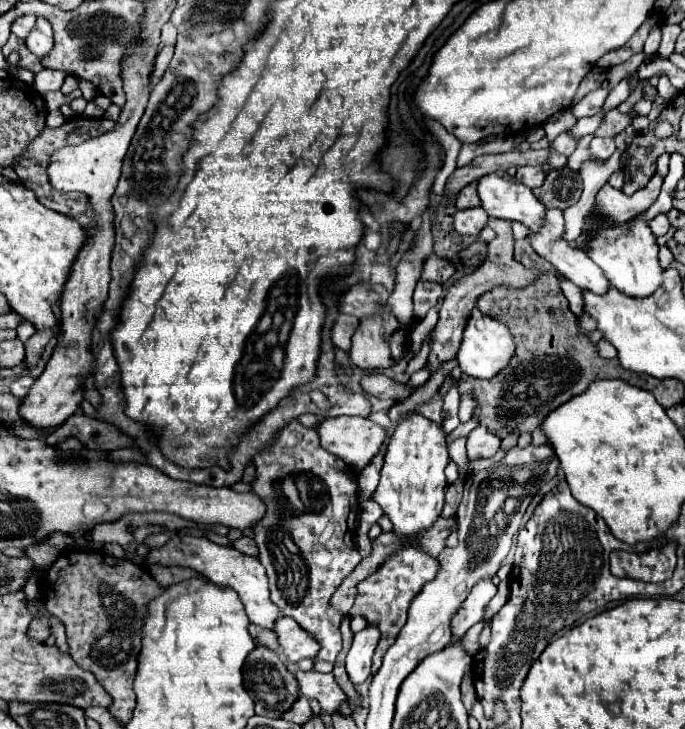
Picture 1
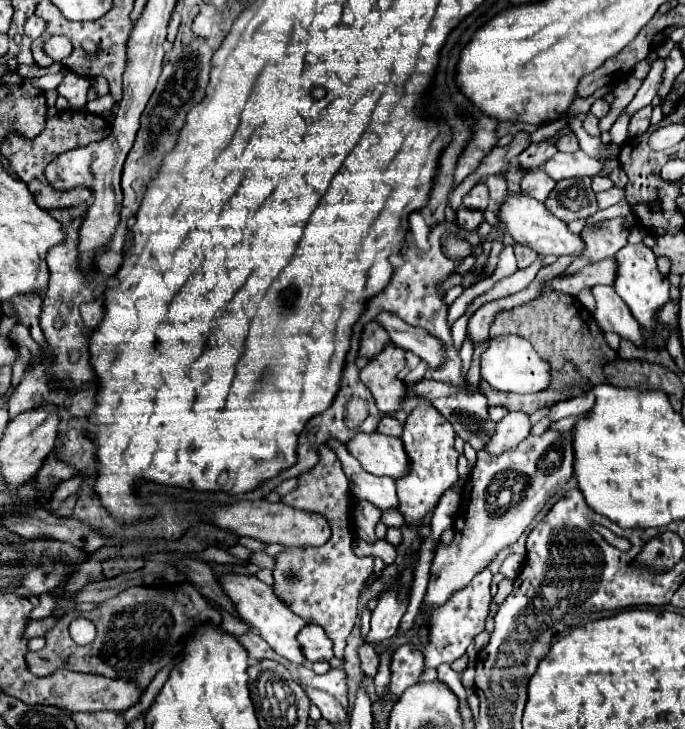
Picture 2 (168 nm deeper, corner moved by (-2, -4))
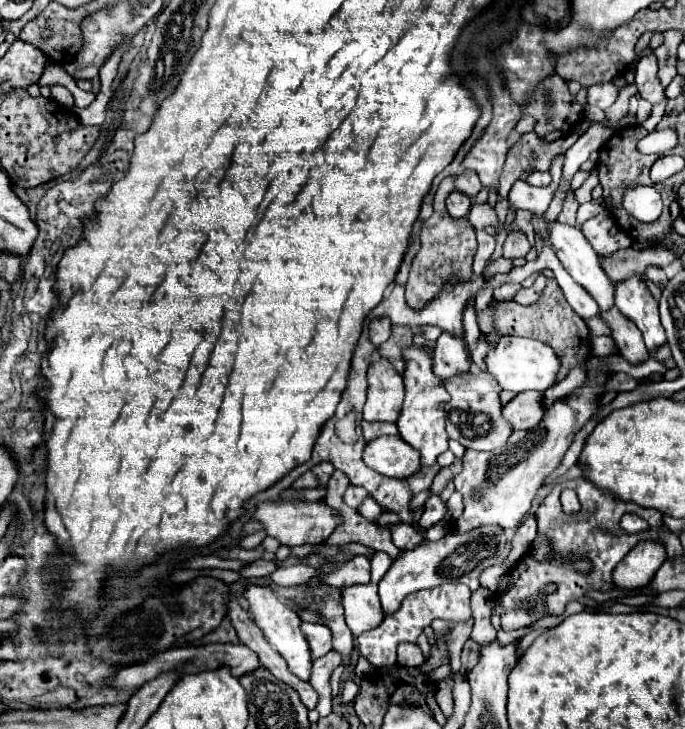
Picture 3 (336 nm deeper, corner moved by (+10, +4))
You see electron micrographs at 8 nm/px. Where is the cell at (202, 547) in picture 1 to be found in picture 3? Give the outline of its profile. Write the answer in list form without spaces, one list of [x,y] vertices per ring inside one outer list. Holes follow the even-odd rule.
[[[248,584],[244,590],[244,602],[248,606],[248,612],[254,616],[256,626],[260,626],[260,630],[264,632],[266,640],[270,642],[272,648],[276,648],[276,652],[280,652],[284,656],[284,660],[288,662],[288,670],[298,676],[300,680],[308,682],[310,680],[310,668],[312,668],[312,656],[310,656],[310,646],[308,640],[304,638],[302,630],[300,630],[300,618],[294,610],[290,610],[288,606],[284,606],[276,594],[266,588],[266,586],[258,586],[258,584]]]

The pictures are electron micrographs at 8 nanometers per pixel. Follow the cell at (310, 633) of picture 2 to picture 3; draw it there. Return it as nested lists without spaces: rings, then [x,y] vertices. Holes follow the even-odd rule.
[[[302,622],[302,632],[310,644],[312,656],[320,658],[332,650],[332,632],[330,628],[322,624],[312,624],[312,622]]]

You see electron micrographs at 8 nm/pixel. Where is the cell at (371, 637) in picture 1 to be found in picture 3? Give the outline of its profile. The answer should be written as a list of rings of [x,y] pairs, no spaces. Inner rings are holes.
[[[490,524],[490,526],[478,526],[464,534],[448,530],[444,538],[436,542],[422,542],[414,550],[400,554],[392,562],[386,576],[380,580],[380,598],[384,614],[394,614],[400,608],[400,602],[414,590],[434,588],[444,582],[460,582],[466,584],[470,590],[478,590],[480,572],[488,566],[502,562],[502,556],[506,554],[506,544],[508,540],[504,536],[504,530],[496,524]]]

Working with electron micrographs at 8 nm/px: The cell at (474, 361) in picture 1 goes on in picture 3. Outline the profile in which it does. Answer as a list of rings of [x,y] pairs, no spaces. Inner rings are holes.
[[[502,336],[498,340],[498,346],[492,346],[486,356],[488,374],[492,374],[498,384],[504,390],[510,392],[526,392],[526,390],[538,390],[546,392],[556,384],[556,376],[560,370],[560,358],[556,352],[538,340],[532,338],[518,338],[518,336]]]

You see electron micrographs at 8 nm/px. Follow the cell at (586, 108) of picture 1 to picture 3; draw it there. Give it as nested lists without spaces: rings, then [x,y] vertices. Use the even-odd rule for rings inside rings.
[[[614,82],[588,88],[588,104],[590,106],[598,106],[604,110],[604,108],[612,106],[616,102],[616,98],[618,98],[618,86]]]

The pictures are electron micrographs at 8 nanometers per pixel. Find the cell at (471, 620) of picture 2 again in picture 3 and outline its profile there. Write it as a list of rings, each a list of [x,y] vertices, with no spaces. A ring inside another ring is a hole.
[[[448,582],[448,584],[440,584],[432,590],[428,588],[428,590],[418,590],[416,594],[410,594],[408,598],[404,598],[404,602],[402,602],[400,610],[396,610],[396,614],[386,616],[378,628],[360,634],[358,650],[374,668],[392,666],[398,642],[404,642],[404,640],[416,642],[416,638],[422,634],[424,626],[430,626],[434,618],[442,618],[448,622],[466,622],[468,618],[472,618],[468,586]]]

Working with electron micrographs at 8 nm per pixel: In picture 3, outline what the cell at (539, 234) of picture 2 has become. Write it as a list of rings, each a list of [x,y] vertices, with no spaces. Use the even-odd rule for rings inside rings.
[[[536,214],[532,216],[532,222],[534,222],[534,228],[536,228],[536,232],[538,232],[540,236],[548,236],[548,240],[552,242],[552,246],[554,246],[554,250],[556,250],[560,262],[562,262],[562,266],[564,266],[564,268],[570,272],[570,276],[596,300],[600,312],[608,312],[610,308],[614,308],[614,286],[616,286],[616,282],[612,282],[612,280],[606,276],[606,272],[604,272],[604,268],[602,268],[602,264],[600,264],[598,254],[596,254],[594,248],[588,244],[588,240],[586,240],[584,234],[580,232],[580,228],[554,222],[554,224],[550,226],[550,230],[546,230],[544,218],[542,218],[542,216],[536,216]]]

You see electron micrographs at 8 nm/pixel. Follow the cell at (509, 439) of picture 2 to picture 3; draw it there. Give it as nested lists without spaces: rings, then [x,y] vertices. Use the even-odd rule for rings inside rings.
[[[520,392],[504,406],[504,418],[512,422],[514,430],[528,430],[536,426],[546,414],[542,392]]]

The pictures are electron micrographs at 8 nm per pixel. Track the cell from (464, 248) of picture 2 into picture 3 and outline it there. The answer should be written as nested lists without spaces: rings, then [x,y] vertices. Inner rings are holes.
[[[444,178],[436,196],[434,196],[434,214],[422,224],[420,230],[420,250],[412,262],[410,276],[406,282],[406,302],[412,310],[422,310],[428,306],[440,290],[450,282],[468,282],[472,280],[472,258],[476,254],[476,232],[468,218],[452,218],[446,210],[446,196],[454,190],[454,178]]]

